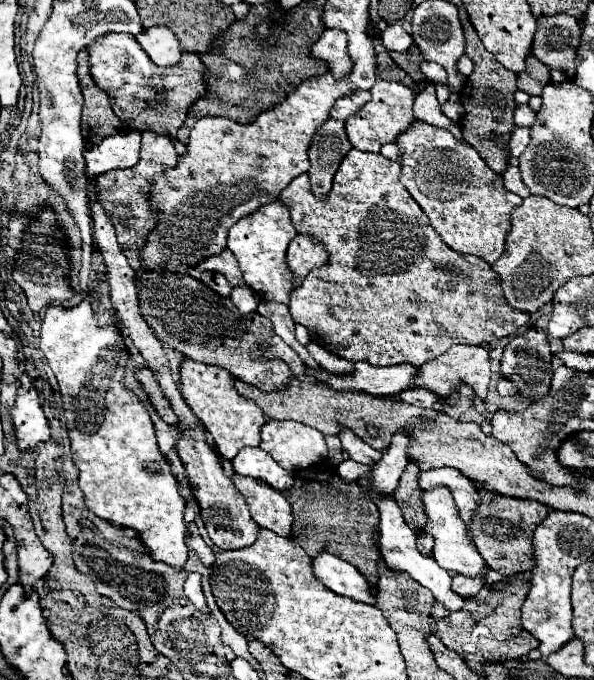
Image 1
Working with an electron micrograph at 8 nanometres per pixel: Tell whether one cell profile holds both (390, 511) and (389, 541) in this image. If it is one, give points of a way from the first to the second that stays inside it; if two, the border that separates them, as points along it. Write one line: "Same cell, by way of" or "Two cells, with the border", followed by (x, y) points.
Same cell, by way of (388, 531)

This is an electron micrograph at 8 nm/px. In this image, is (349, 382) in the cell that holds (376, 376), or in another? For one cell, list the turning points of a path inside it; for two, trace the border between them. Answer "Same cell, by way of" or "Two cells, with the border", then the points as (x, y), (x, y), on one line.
Same cell, by way of (352, 384)

